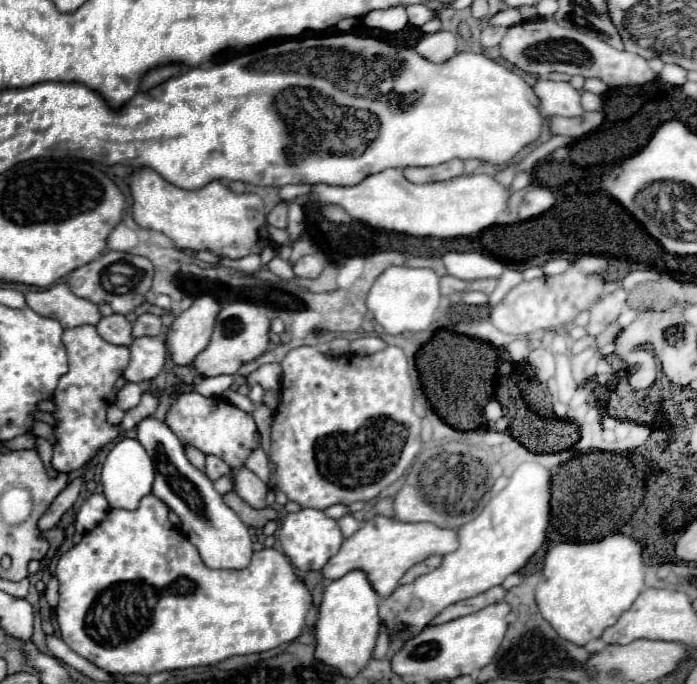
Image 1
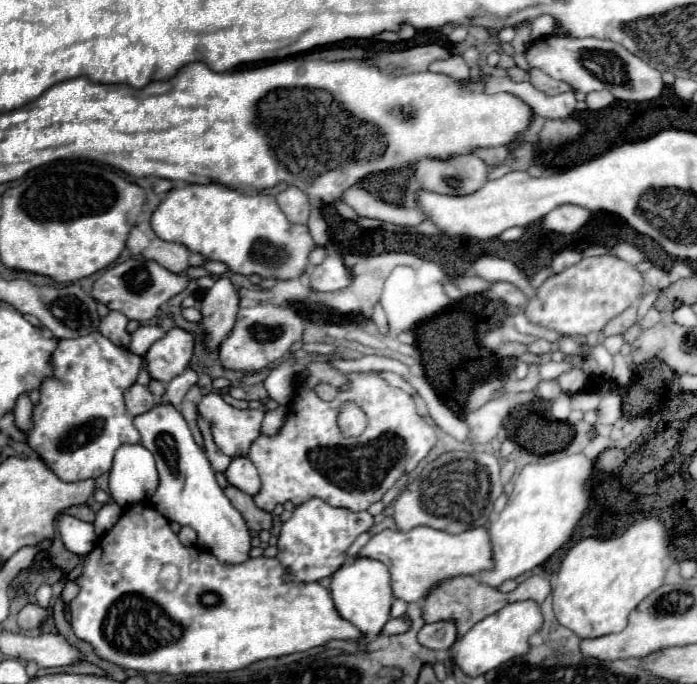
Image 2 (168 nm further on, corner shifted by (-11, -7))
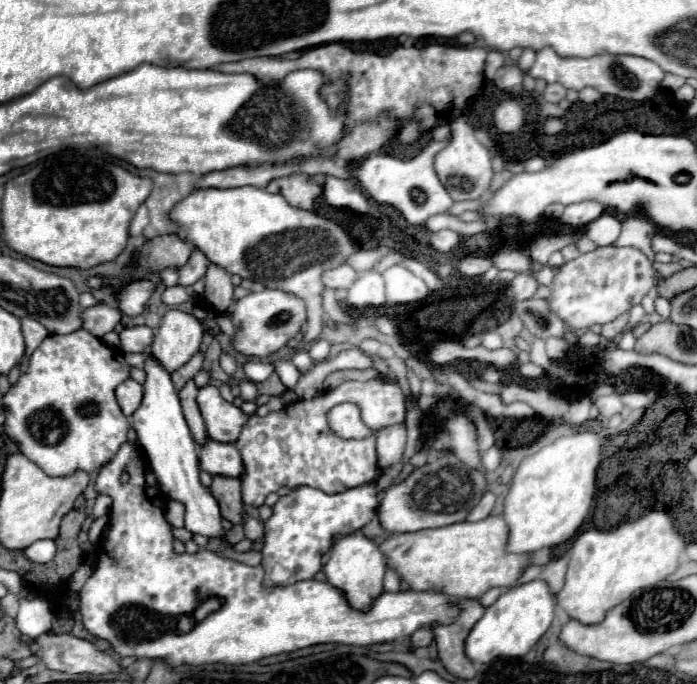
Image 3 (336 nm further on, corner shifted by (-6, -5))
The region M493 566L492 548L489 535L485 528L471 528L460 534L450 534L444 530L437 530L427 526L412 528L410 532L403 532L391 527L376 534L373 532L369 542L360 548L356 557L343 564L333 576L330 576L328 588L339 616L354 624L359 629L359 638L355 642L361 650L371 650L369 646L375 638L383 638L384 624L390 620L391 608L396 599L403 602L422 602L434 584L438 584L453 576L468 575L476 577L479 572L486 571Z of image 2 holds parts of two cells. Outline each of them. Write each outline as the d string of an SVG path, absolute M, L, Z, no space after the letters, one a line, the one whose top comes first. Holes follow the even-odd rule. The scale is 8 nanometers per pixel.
M427 526L403 532L391 527L376 534L360 548L356 557L378 560L386 566L390 575L393 597L403 602L422 602L434 584L453 576L476 577L479 572L493 566L492 548L485 528L471 528L460 534L450 534Z
M366 557L351 558L343 564L333 576L330 576L328 588L339 616L354 624L359 629L359 638L355 642L361 650L371 650L369 646L375 638L383 638L384 624L390 620L391 608L396 600L393 597L390 575L388 569L378 560L370 560Z

